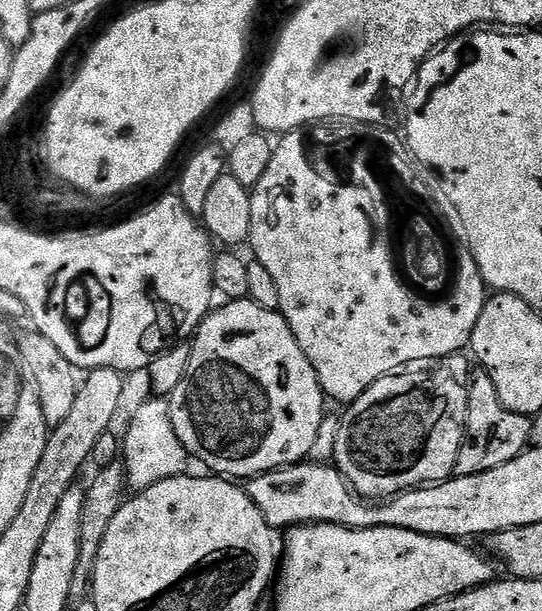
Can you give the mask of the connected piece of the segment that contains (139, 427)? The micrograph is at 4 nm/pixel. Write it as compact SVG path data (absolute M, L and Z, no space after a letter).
M151 398L132 416L128 429L122 432L122 463L129 489L143 490L171 476L185 475L184 468L190 457L178 434L174 434L174 422L170 418L170 406L164 398Z

